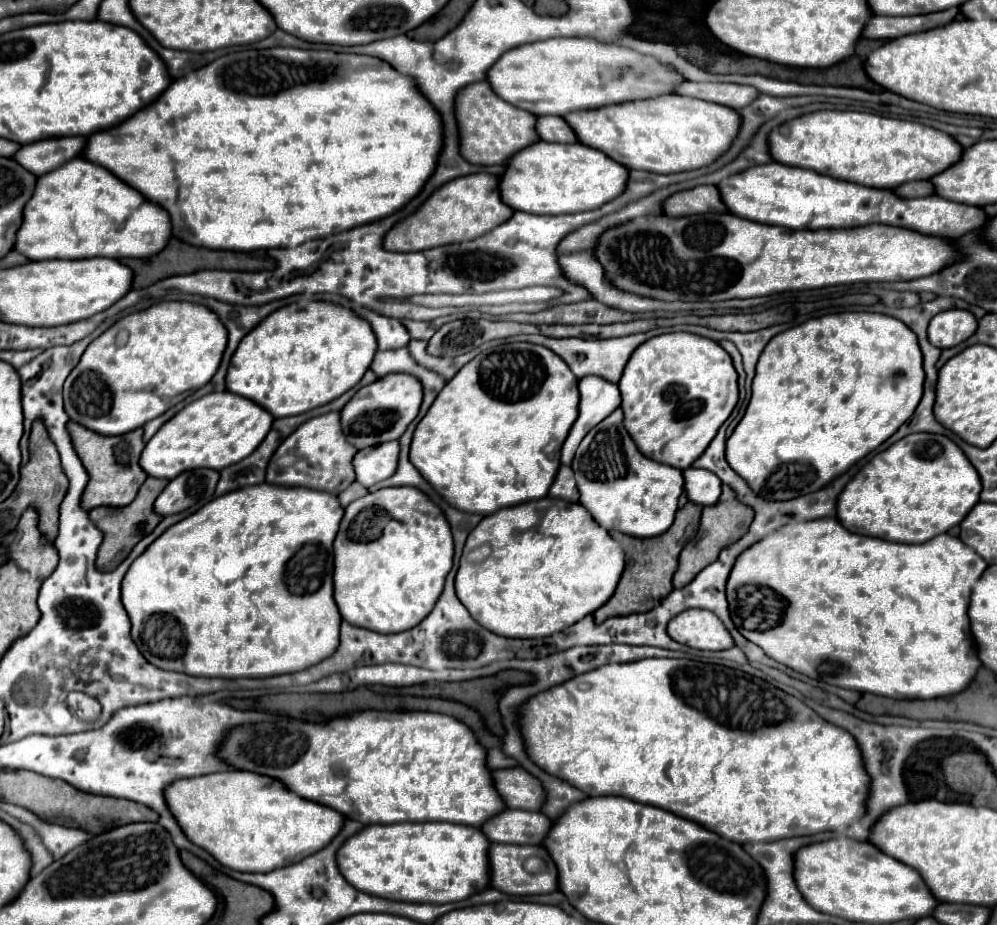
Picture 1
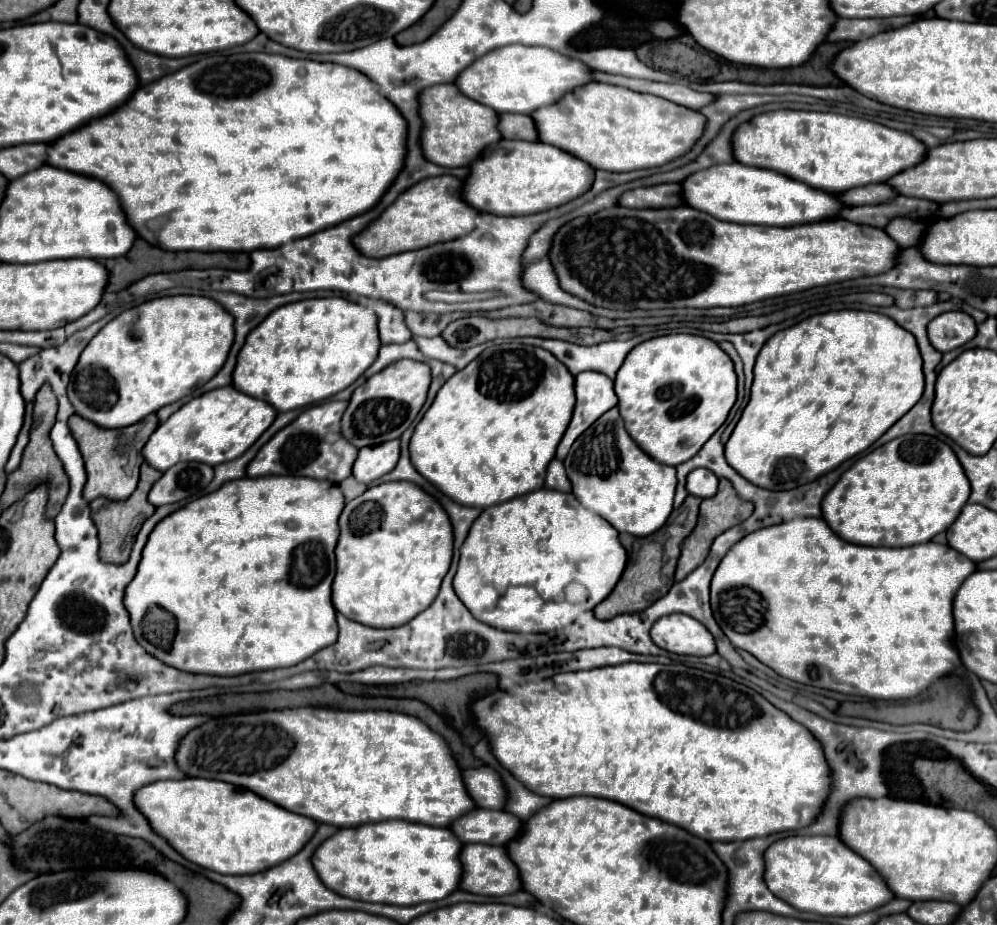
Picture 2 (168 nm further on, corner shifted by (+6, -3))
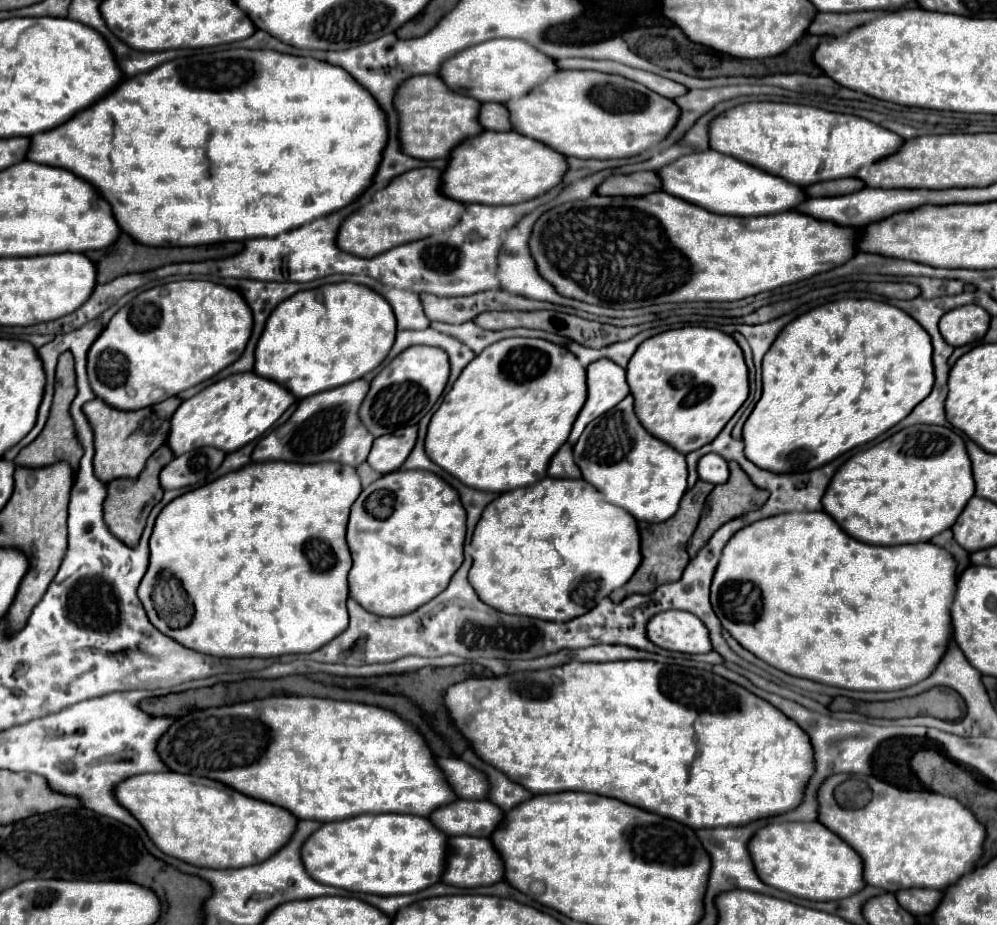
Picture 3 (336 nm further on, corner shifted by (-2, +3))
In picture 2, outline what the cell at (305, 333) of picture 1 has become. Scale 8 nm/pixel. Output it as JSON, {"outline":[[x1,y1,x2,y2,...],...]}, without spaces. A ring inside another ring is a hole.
{"outline":[[341,297,305,299,279,307,245,339,237,367,233,371,233,387,255,399,271,403,279,413,305,409,337,395,349,387,379,353,377,317]]}

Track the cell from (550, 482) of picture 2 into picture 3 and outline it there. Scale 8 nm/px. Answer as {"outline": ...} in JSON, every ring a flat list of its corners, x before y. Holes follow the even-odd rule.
{"outline":[[565,443,555,453,555,457,551,459,551,465,549,465,549,477,567,477,567,479,581,477,581,471,573,461,573,445]]}

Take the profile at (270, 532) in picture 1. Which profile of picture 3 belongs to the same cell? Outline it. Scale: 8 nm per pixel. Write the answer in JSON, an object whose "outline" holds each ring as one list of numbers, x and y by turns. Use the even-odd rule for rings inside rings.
{"outline":[[325,461,325,463,249,463,237,471,231,471,207,485,191,489,181,497,175,497,159,513,151,539,149,539,149,569,139,585,139,599,147,611,149,621,165,635,173,637,181,645,195,649,199,653,215,657,279,657,285,653,311,653,335,639,349,625,347,615,347,573,351,569,351,553,345,543,345,529,349,519,349,509,361,493,361,481,355,467]]}

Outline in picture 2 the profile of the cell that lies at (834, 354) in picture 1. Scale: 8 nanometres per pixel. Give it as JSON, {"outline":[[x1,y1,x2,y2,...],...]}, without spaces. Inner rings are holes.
{"outline":[[857,309,813,315,779,331,765,343,761,355,757,355,753,373,751,399,725,443,725,457,741,477,769,491,801,487,865,451,923,393,921,355,915,337,887,315]]}

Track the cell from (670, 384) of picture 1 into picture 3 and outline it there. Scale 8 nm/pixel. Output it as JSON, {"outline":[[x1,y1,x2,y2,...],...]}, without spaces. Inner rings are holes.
{"outline":[[699,325,665,331,643,341,627,365,627,383,645,429,683,455,713,441,749,395,741,347,731,335]]}

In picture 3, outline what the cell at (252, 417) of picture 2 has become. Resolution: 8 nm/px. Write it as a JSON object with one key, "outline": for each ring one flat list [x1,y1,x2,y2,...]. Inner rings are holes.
{"outline":[[237,373,221,379,195,397,183,401,171,419,171,433,169,433,169,447,175,455,187,453,199,447,217,447,223,451,237,451,243,445,251,443,295,403,295,395,289,393,283,385,259,377,257,373]]}

